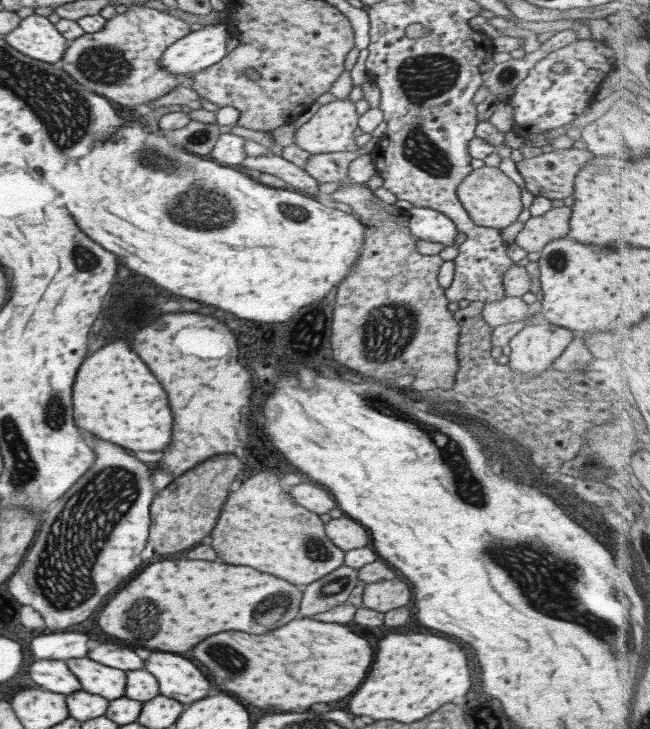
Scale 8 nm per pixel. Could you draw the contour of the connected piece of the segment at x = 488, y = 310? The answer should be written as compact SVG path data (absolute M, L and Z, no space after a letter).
M505 297L496 302L486 302L481 312L483 319L493 328L526 320L533 314L536 315L533 306L522 301L521 297Z

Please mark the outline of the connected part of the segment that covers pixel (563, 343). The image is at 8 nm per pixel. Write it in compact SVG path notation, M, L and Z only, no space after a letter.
M530 323L510 340L512 352L507 365L522 375L542 375L572 342L572 334L572 330L552 323Z

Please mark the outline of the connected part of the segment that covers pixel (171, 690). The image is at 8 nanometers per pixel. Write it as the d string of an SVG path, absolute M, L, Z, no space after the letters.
M152 652L144 668L158 681L160 695L178 700L183 705L202 700L210 692L208 678L182 656Z

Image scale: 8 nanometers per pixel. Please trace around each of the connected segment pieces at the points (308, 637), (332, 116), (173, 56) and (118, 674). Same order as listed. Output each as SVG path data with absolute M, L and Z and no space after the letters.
M302 618L260 636L232 630L214 634L194 648L194 658L214 674L220 690L228 690L258 708L304 712L314 702L336 702L352 694L366 678L374 652L364 638L346 626Z
M336 99L334 102L322 105L308 122L302 124L296 131L294 142L302 150L307 150L311 155L338 151L360 151L363 147L358 147L355 143L354 130L358 128L359 116L355 103L349 99Z
M227 23L190 31L166 48L159 66L177 76L198 74L226 56L226 40L231 34Z
M87 656L71 658L66 664L80 681L82 690L99 694L109 701L125 696L126 671L104 666Z

